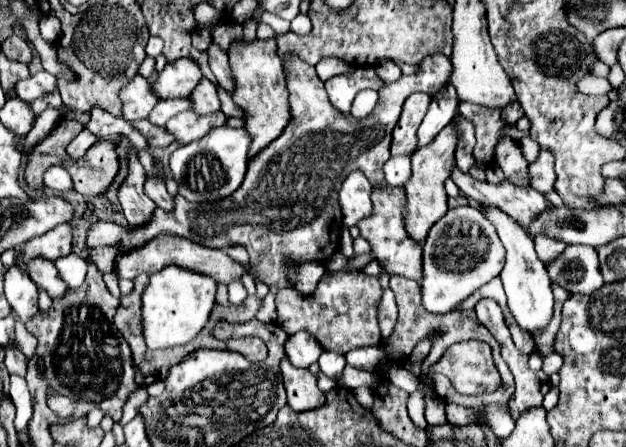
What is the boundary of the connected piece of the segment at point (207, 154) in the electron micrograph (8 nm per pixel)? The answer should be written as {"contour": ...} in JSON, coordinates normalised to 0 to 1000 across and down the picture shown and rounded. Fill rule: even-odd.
{"contour":[[[351,282],[332,295],[326,309],[288,327],[272,349],[275,398],[284,407],[284,434],[300,452],[348,452],[351,443],[364,443],[387,412],[393,371],[396,371],[396,327],[399,304],[390,286]]]}

